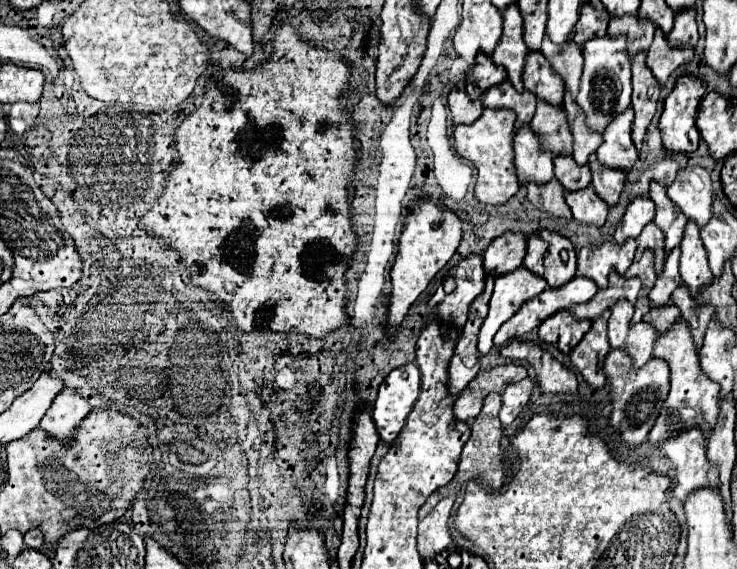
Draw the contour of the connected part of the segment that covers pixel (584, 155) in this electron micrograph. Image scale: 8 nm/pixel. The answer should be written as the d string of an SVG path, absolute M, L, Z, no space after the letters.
M565 93L565 103L563 103L567 113L575 113L575 117L569 121L569 129L573 135L573 159L579 165L587 165L587 159L591 153L597 151L597 147L601 145L601 135L593 133L587 125L585 125L585 115L583 111L577 107L577 103L569 97L569 93Z

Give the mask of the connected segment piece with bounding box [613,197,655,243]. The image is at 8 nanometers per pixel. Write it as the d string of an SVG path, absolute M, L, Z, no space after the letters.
M637 197L625 211L623 219L619 221L617 229L615 229L615 243L623 243L627 239L635 239L639 237L639 233L643 231L643 227L647 223L651 223L655 217L655 205L651 199L643 199Z

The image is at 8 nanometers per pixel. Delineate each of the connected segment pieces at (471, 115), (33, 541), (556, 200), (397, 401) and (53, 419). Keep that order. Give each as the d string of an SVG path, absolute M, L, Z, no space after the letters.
M459 81L449 93L449 109L455 125L469 125L481 115L483 105L481 105L481 99L477 101L469 99L465 91L465 81Z
M29 529L25 535L25 545L31 549L41 549L43 545L43 533L39 529Z
M551 179L547 185L541 185L541 205L539 209L561 219L571 219L571 209L565 205L565 191L557 179Z
M415 363L391 371L381 383L373 405L373 421L383 443L391 445L403 429L405 419L419 397L419 385L419 369Z
M65 389L53 399L51 407L43 415L41 429L47 431L57 441L63 441L63 445L73 445L75 429L79 427L79 421L87 417L89 411L91 407L79 393Z

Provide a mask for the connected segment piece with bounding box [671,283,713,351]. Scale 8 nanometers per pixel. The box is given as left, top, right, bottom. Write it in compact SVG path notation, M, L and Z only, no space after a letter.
M681 283L673 295L671 295L671 303L677 305L677 309L681 311L681 317L687 321L689 329L691 329L691 337L693 337L693 343L697 347L697 351L703 347L703 337L705 337L705 329L707 329L707 323L711 321L713 317L713 309L709 305L697 305L687 287Z

